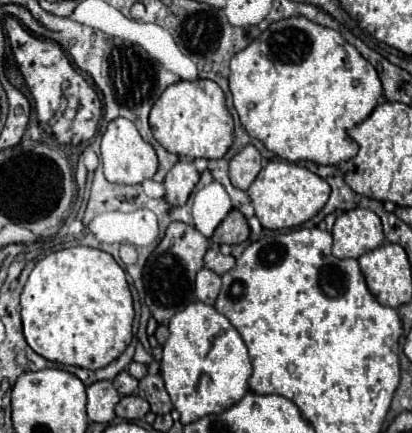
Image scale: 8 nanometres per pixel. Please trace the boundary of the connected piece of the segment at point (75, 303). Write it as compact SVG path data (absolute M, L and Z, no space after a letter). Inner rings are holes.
M70 247L40 259L20 295L28 345L48 361L102 369L132 341L134 305L124 269L112 255L92 247Z

